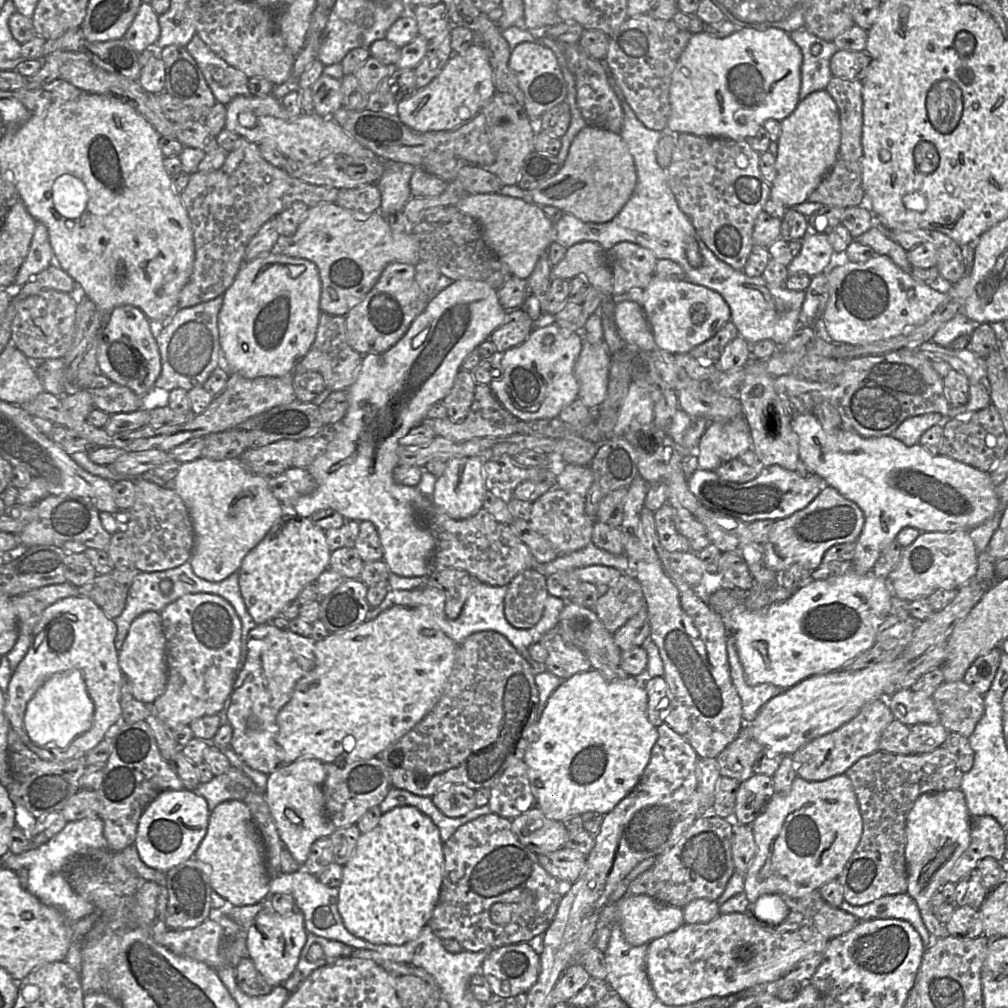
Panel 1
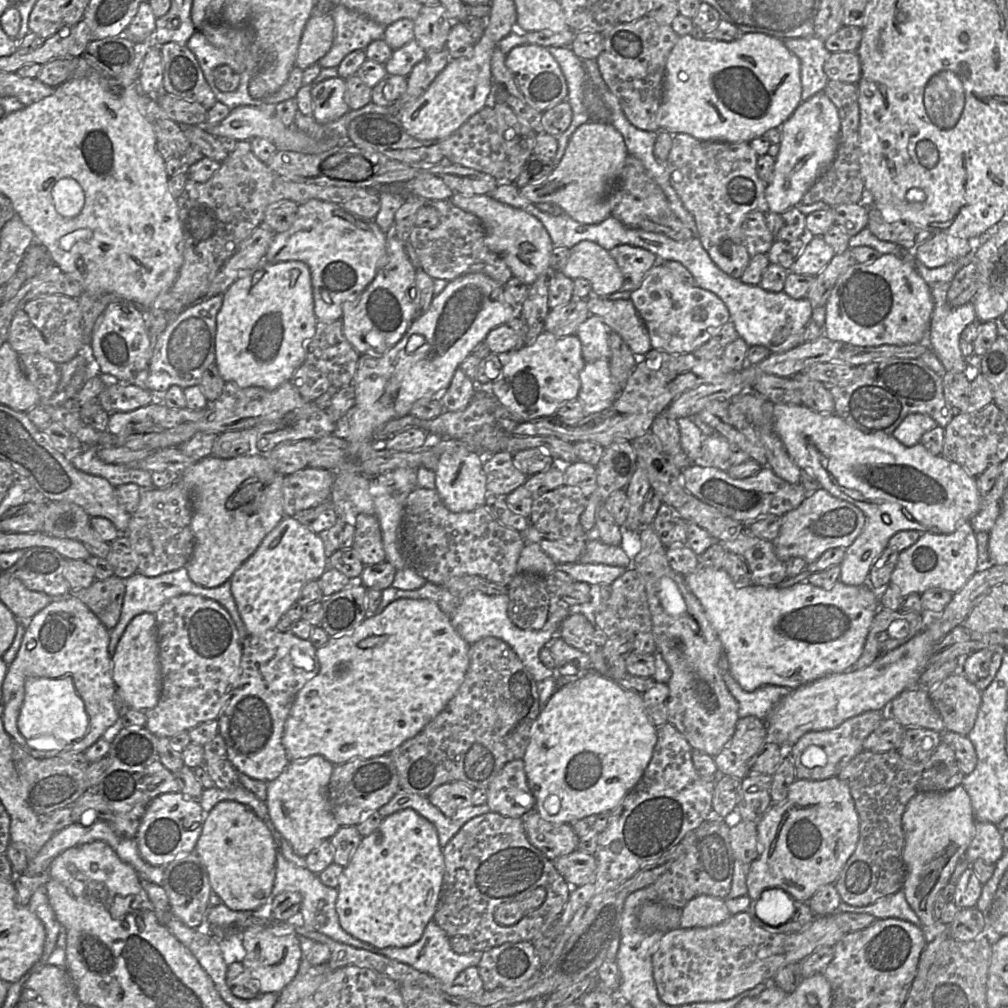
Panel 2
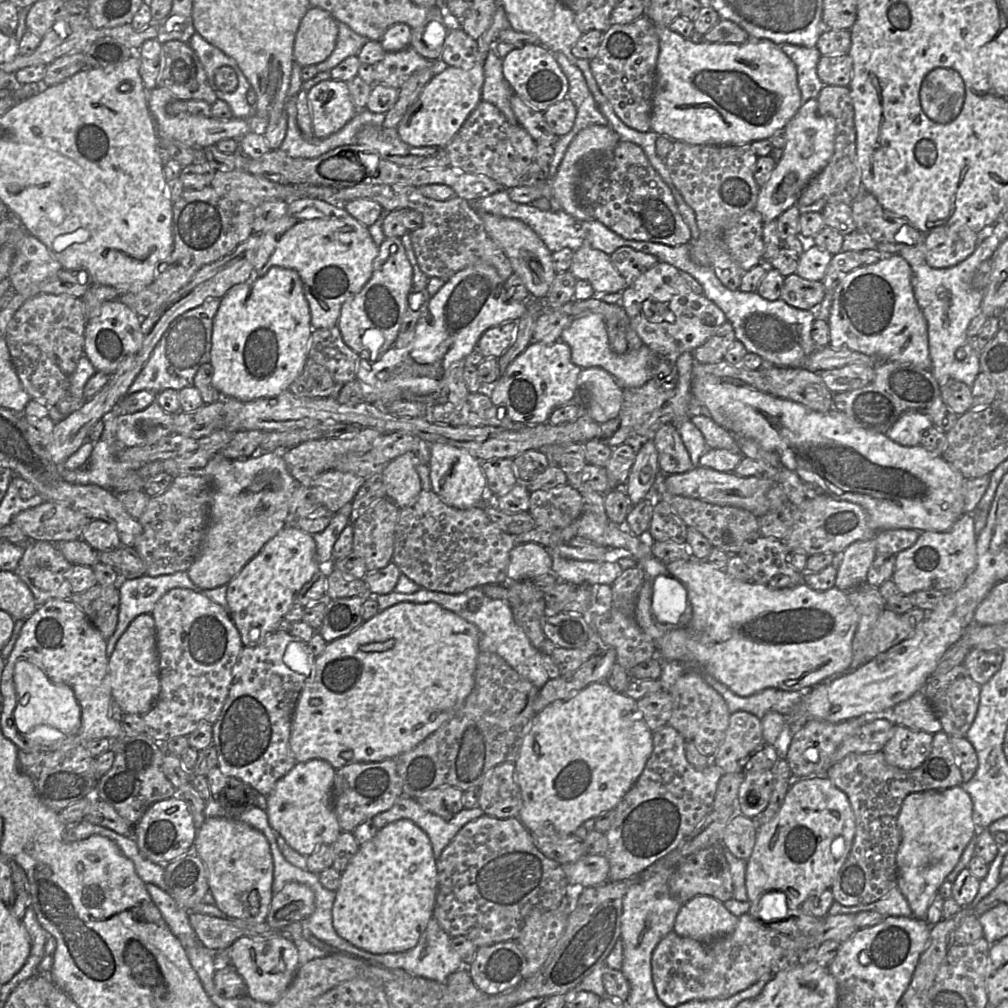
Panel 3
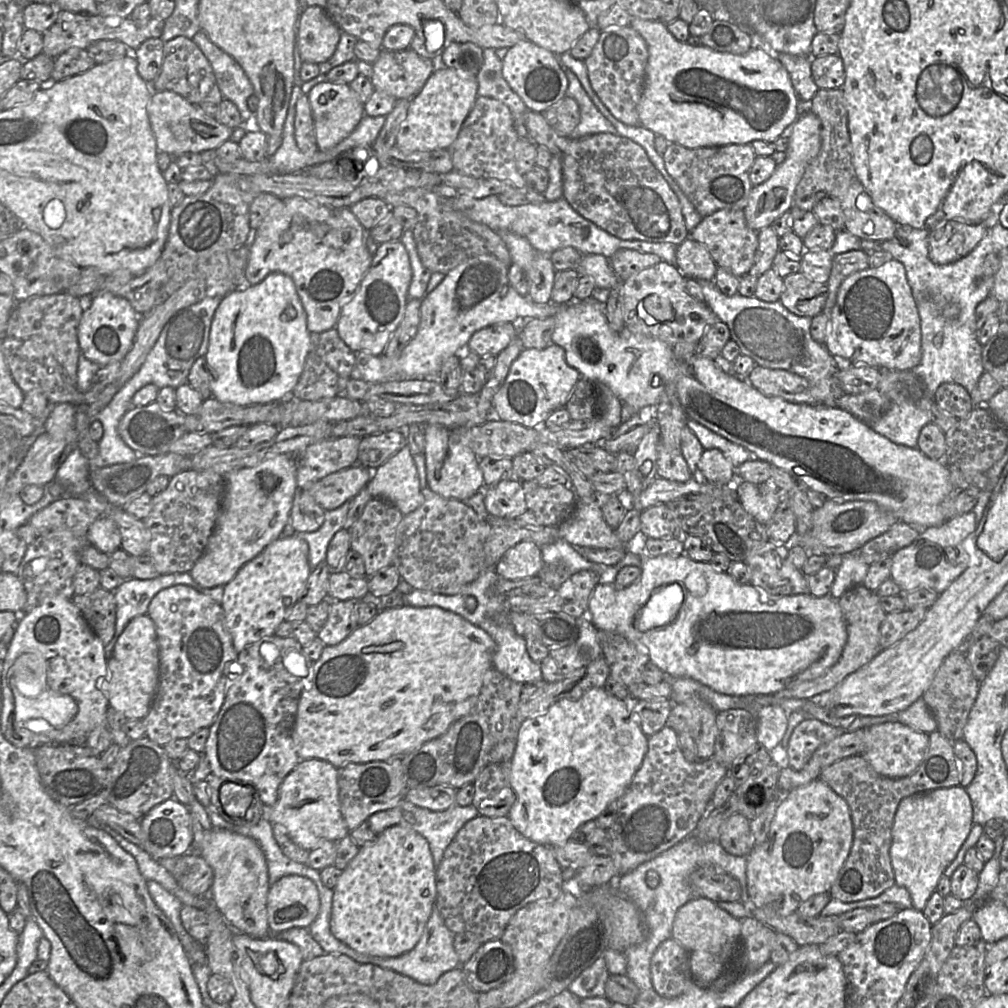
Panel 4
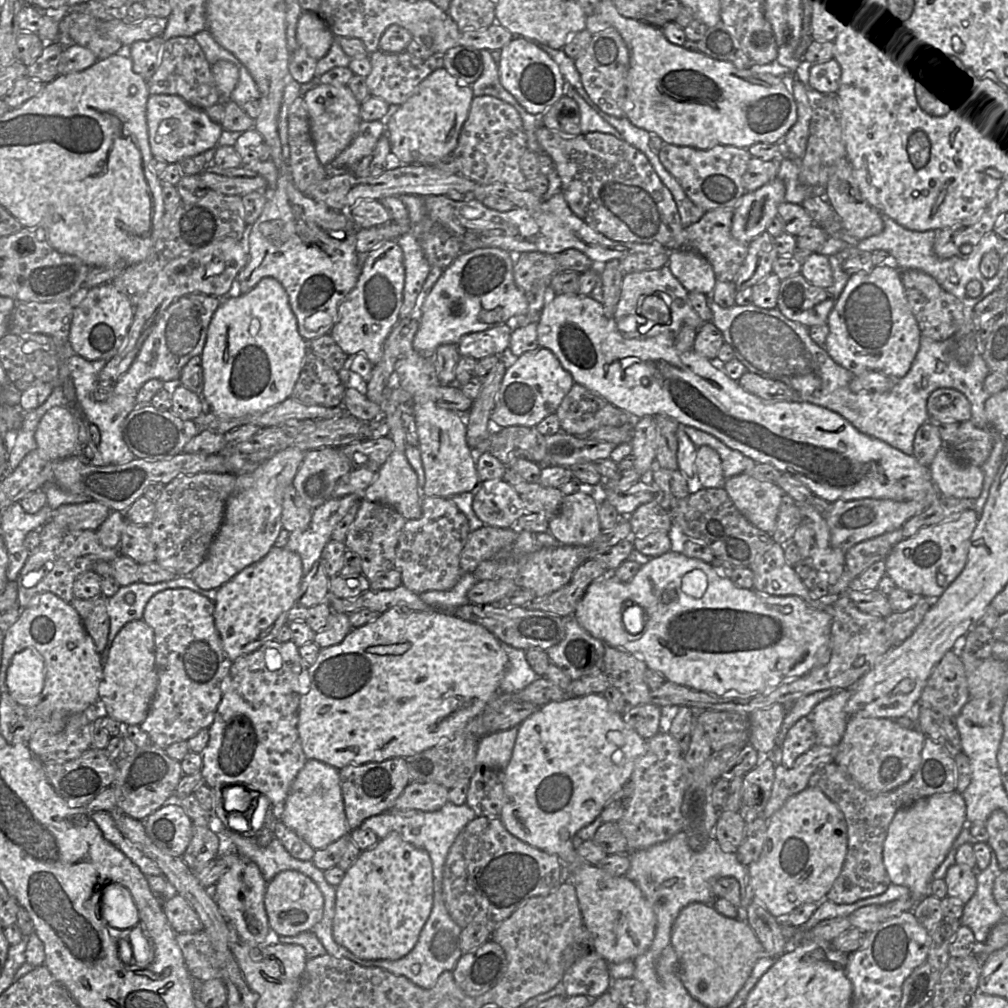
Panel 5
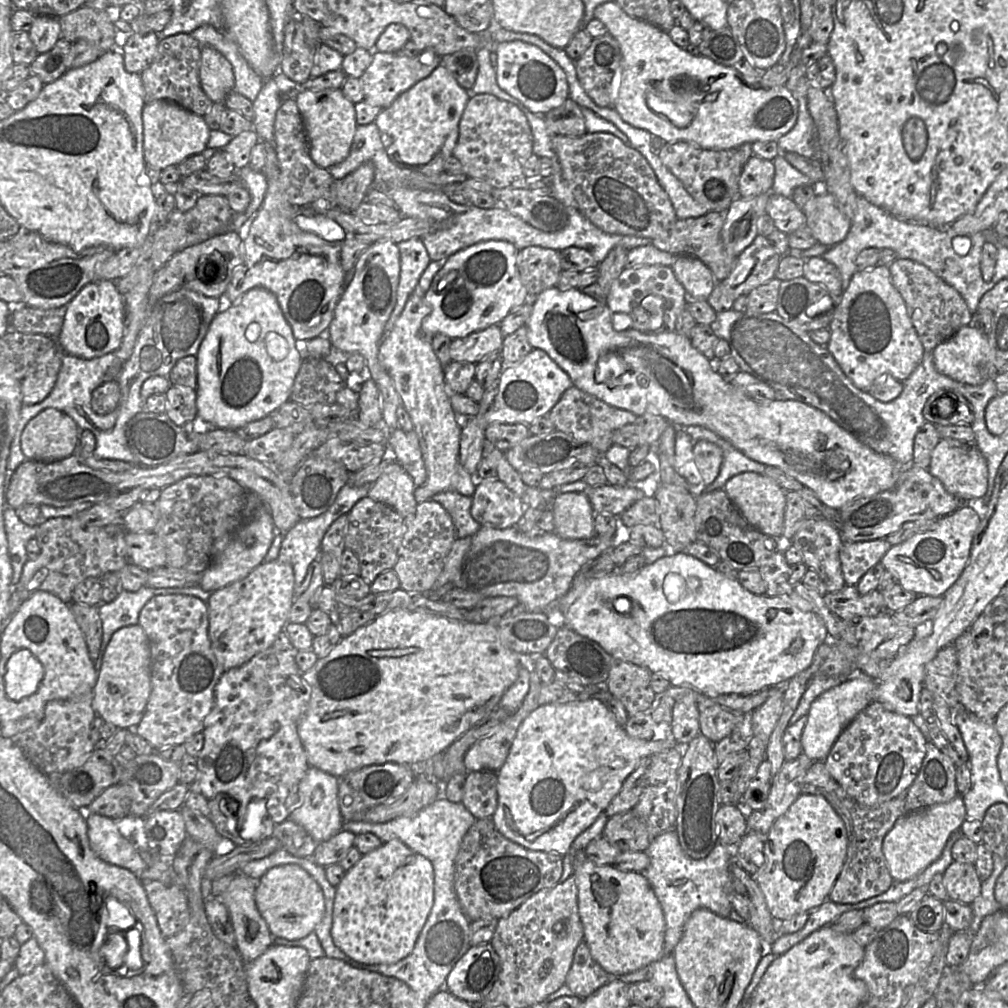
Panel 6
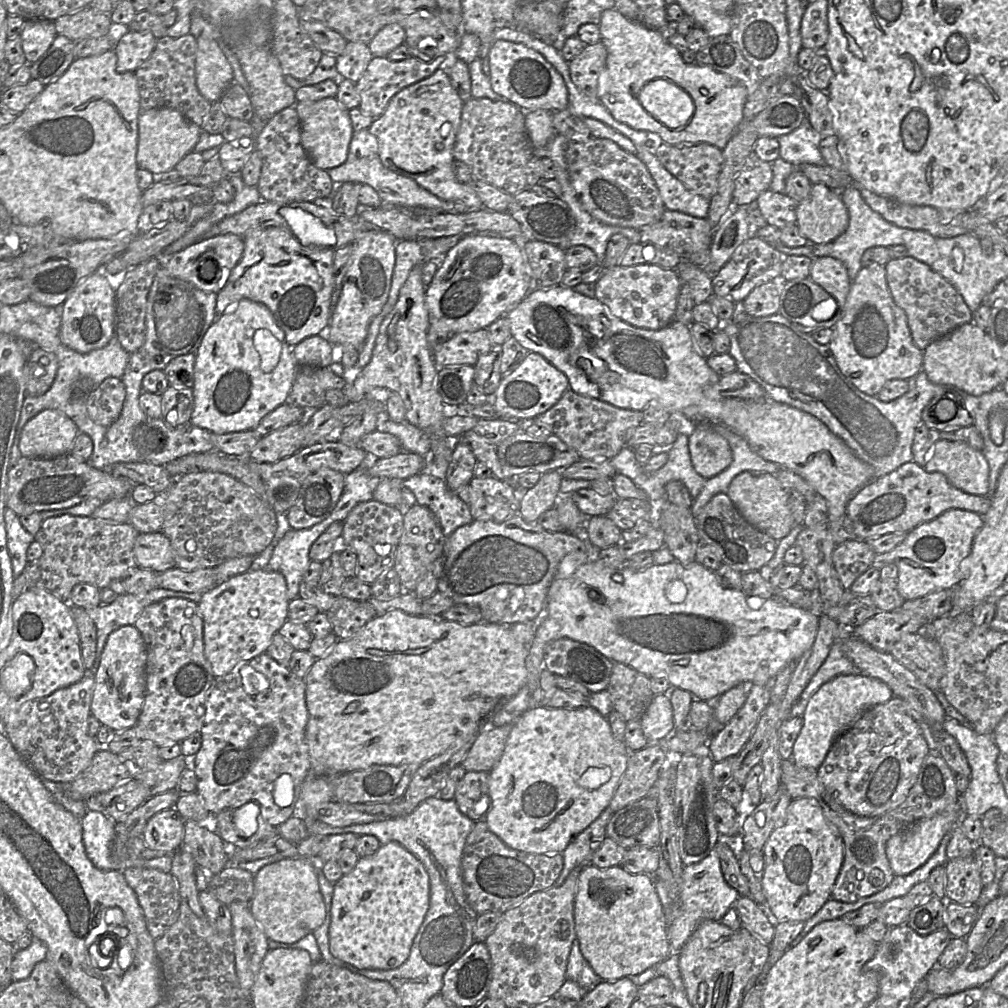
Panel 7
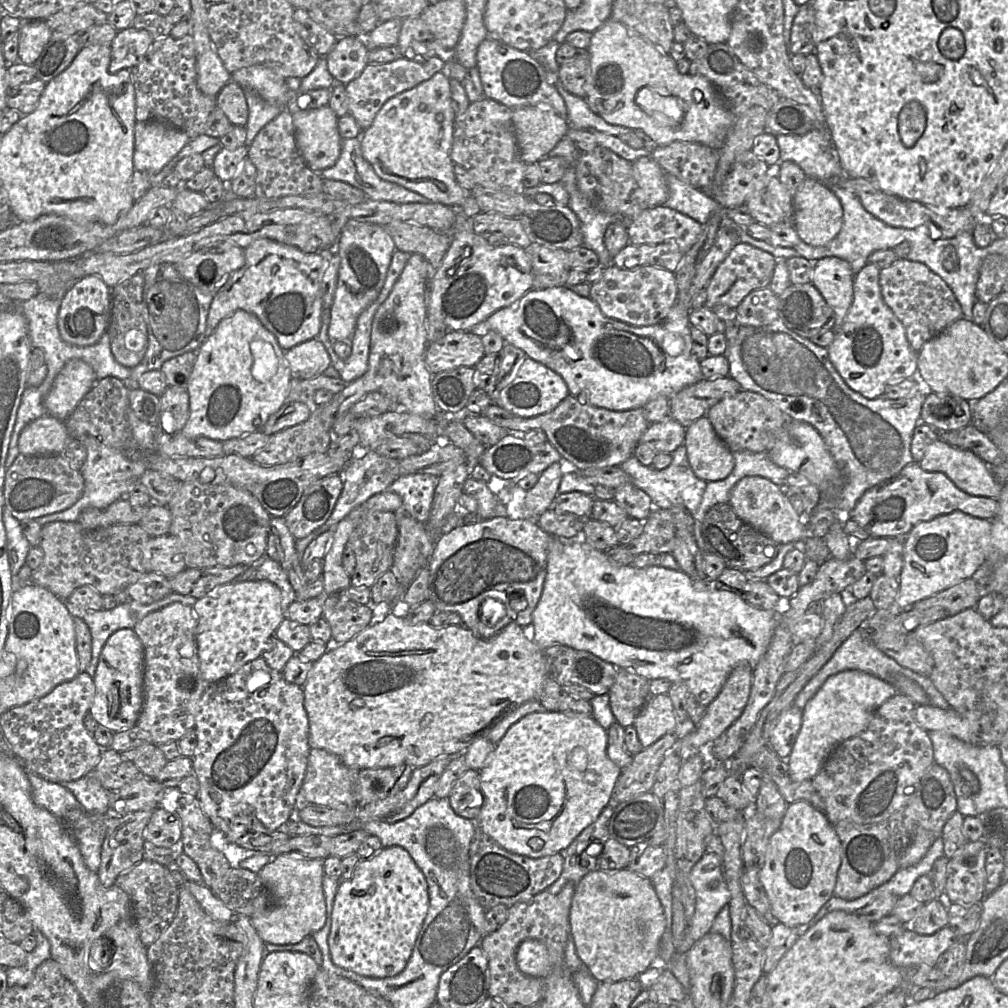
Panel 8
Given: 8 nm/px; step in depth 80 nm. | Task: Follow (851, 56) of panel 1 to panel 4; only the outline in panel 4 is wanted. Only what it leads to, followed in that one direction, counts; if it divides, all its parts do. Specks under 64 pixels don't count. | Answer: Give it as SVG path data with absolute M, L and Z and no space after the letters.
M838 54L812 57L811 71L819 89L841 88L845 82L844 63Z

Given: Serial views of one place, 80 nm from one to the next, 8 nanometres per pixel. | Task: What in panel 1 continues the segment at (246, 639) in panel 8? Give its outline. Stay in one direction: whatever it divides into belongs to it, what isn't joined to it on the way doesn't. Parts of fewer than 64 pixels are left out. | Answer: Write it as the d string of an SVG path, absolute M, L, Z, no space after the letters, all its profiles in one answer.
M284 509L283 516L274 523L265 537L243 559L238 570L240 593L248 613L257 625L271 622L293 602L302 589L315 582L322 572L329 567L329 550L325 531L315 525L311 518L295 515L293 509Z

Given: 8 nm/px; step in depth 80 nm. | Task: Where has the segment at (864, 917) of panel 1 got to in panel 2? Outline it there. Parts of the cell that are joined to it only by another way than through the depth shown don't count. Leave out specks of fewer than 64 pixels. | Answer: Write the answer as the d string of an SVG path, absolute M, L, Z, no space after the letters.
M902 890L887 895L867 906L851 906L841 901L837 911L866 913L874 916L876 919L901 919L924 928L925 932L929 934L928 930L907 902L905 894Z

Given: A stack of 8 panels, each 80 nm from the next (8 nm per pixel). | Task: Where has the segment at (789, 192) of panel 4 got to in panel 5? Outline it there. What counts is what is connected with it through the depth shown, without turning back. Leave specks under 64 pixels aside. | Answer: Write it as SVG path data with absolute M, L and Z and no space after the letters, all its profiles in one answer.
M778 178L753 192L745 193L733 208L732 236L749 244L764 233L778 216L778 206L786 201L785 193L785 185Z

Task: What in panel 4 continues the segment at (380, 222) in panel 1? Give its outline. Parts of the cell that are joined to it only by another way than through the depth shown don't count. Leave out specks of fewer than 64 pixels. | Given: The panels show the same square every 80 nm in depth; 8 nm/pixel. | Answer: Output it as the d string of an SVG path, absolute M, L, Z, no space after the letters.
M299 196L281 199L252 235L245 284L257 284L272 272L286 274L294 281L306 311L308 331L334 328L343 304L356 292L371 265L373 255L366 246L366 233L349 208L334 208Z

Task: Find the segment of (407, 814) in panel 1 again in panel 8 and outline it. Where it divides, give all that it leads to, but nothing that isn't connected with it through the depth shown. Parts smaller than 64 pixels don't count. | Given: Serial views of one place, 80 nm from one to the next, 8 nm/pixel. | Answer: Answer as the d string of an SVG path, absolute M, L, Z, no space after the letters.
M400 846L382 848L369 859L359 860L352 876L339 882L328 937L333 963L343 969L371 978L398 975L406 966L429 908L428 885L422 870Z

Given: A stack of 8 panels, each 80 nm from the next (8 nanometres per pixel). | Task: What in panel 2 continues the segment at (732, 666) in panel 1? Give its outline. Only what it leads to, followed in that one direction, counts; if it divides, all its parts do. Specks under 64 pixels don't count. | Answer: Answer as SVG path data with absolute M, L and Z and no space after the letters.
M724 653L721 655L719 666L728 690L738 702L740 718L755 716L765 720L779 701L792 690L776 685L764 685L752 692L747 692L730 674L728 660Z

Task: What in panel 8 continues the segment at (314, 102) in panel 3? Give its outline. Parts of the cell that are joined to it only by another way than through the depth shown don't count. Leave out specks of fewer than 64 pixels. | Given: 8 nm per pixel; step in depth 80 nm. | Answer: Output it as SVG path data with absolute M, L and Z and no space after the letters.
M328 105L293 114L297 148L314 172L332 167L340 156L342 138L338 119Z

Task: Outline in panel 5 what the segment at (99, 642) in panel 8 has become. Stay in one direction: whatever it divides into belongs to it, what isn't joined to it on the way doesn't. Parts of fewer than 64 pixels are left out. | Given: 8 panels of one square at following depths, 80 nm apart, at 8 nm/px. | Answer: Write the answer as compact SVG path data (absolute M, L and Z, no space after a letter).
M177 576L170 581L157 584L134 583L120 587L118 592L107 601L107 611L110 617L108 643L101 653L101 663L104 666L109 655L109 649L119 631L132 621L141 620L150 599L166 589L187 588L215 602L217 589L201 589L191 576Z

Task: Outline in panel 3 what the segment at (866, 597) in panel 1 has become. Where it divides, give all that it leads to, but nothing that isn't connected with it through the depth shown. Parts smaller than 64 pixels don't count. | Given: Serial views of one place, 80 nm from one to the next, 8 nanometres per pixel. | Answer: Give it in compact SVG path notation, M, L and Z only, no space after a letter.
M678 560L666 564L667 574L678 579L686 588L692 609L690 621L671 630L657 627L652 611L654 579L645 575L635 610L635 618L655 642L661 661L678 661L703 675L709 675L726 685L741 697L758 693L767 688L804 692L821 682L850 671L852 640L859 622L859 615L849 602L847 591L833 586L826 591L816 591L804 582L783 589L772 589L751 581L743 582L718 569L706 560Z

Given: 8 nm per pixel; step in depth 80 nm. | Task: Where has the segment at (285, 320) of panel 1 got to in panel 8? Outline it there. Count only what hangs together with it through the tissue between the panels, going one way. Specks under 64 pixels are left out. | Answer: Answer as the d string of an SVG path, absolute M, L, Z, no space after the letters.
M238 309L222 319L197 350L186 386L189 394L189 417L181 433L188 438L204 436L224 441L261 431L269 416L286 401L291 379L286 351L280 347L276 337L262 325L257 316Z

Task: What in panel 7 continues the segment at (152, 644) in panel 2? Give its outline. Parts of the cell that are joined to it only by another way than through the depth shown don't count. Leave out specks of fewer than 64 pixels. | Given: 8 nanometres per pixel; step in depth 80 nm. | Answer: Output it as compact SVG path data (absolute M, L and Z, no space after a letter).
M135 625L123 626L109 635L108 640L105 644L103 653L100 658L100 664L99 664L98 670L94 677L94 688L93 688L91 708L90 708L91 715L97 718L99 722L101 723L101 725L110 727L114 732L121 732L128 728L135 727L138 721L138 718L140 716L143 703L144 703L144 697L145 697L145 691L146 691L146 663L147 663L146 646L145 646L142 635L140 634L139 630L135 627Z

